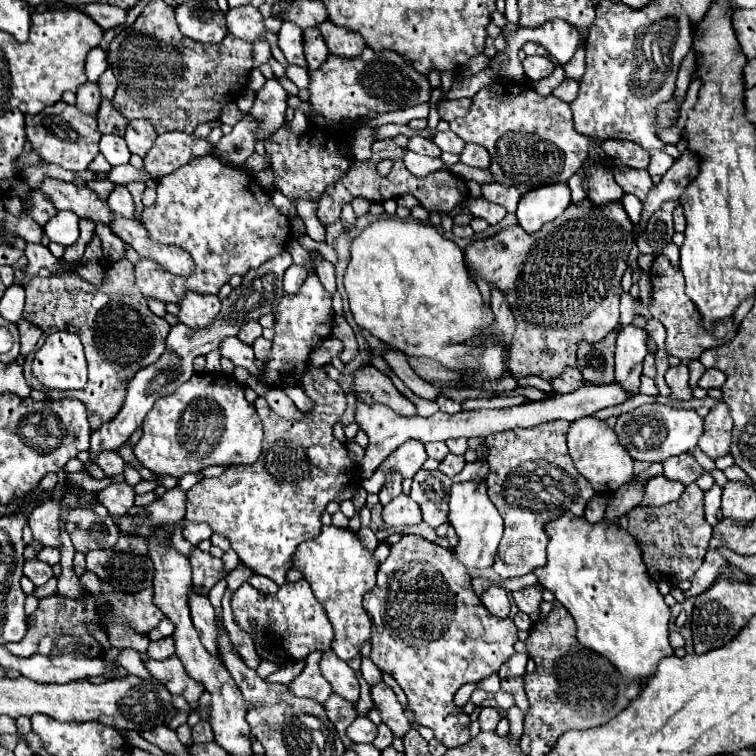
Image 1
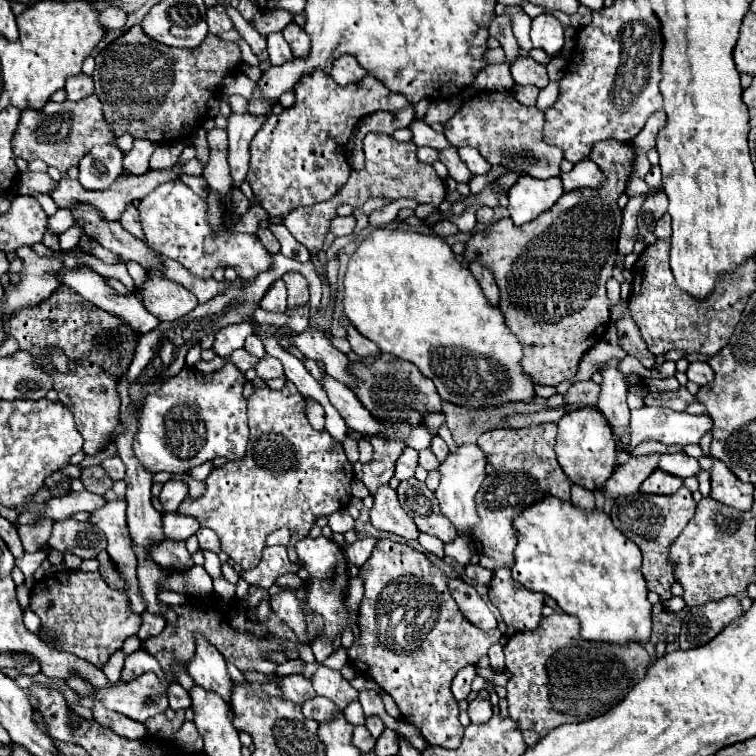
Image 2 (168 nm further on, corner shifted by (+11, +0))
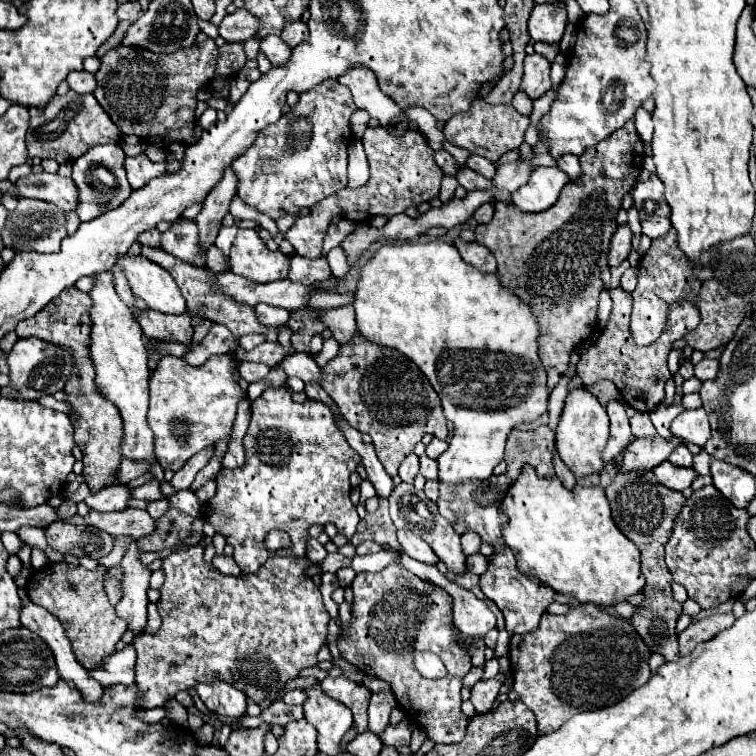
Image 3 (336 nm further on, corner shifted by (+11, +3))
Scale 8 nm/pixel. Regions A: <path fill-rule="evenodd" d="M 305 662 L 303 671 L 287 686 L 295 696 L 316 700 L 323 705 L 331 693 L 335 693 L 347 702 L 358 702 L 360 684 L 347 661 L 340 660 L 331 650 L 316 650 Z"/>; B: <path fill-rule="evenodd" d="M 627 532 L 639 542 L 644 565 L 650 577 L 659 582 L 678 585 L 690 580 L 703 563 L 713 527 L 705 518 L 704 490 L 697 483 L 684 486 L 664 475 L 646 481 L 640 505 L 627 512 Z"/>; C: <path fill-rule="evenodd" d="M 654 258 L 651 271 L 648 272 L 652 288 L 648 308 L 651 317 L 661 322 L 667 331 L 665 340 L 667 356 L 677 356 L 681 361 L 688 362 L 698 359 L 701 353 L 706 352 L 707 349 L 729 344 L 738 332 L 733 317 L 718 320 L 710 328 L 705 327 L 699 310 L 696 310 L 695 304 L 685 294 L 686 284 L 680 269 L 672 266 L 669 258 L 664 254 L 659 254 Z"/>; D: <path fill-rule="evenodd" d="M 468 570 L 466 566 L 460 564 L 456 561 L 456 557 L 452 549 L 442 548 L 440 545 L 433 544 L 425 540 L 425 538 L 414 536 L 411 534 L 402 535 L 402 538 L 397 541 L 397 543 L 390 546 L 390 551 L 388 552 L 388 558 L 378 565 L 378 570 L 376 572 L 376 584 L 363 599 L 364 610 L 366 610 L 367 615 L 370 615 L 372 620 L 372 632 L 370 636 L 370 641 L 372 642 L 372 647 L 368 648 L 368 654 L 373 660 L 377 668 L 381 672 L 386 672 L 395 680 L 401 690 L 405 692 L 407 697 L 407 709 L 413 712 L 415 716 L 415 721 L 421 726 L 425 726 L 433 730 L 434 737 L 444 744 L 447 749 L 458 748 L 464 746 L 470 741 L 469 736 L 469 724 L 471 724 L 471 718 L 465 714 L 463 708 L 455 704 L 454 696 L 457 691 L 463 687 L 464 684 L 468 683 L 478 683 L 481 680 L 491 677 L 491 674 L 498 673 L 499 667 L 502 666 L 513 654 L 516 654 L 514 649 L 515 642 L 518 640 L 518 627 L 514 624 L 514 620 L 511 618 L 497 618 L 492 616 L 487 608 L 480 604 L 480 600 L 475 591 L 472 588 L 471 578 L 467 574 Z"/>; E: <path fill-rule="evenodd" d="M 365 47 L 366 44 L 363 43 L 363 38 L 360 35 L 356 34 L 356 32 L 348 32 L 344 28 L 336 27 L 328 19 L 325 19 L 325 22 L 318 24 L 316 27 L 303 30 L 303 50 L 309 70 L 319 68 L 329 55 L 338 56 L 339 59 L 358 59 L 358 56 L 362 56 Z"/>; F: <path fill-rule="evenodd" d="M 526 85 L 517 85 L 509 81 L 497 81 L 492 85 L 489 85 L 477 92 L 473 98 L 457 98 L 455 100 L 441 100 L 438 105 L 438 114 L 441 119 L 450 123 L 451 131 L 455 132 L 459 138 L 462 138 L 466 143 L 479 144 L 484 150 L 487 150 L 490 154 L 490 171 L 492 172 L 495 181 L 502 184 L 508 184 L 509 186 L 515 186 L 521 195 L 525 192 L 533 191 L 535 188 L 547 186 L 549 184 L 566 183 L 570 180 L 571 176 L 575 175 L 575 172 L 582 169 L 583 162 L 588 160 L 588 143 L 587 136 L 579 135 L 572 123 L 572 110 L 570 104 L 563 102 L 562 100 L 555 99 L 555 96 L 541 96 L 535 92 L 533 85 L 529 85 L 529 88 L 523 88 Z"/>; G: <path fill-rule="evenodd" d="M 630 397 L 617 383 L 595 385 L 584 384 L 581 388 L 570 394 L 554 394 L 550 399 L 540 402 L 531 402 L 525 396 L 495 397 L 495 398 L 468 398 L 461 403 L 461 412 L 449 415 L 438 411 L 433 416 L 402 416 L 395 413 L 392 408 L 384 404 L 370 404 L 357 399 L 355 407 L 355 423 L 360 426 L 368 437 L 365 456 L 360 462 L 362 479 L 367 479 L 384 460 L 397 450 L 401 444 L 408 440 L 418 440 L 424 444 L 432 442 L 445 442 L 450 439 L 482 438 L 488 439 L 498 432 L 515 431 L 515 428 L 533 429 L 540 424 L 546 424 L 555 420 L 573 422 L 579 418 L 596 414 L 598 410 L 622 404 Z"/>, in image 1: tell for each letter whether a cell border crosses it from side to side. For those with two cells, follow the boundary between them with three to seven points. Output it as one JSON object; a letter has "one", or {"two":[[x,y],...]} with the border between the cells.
{"A":{"two":[[322,652],[318,659],[318,670],[333,692]]},"B":{"two":[[685,487],[677,499],[661,505],[640,505]]},"C":"one","D":"one","E":{"two":[[315,27],[319,30],[319,34],[329,54]]},"F":{"two":[[472,98],[466,113],[455,117],[450,123]]},"G":{"two":[[528,401],[499,409],[479,408],[462,410]]}}

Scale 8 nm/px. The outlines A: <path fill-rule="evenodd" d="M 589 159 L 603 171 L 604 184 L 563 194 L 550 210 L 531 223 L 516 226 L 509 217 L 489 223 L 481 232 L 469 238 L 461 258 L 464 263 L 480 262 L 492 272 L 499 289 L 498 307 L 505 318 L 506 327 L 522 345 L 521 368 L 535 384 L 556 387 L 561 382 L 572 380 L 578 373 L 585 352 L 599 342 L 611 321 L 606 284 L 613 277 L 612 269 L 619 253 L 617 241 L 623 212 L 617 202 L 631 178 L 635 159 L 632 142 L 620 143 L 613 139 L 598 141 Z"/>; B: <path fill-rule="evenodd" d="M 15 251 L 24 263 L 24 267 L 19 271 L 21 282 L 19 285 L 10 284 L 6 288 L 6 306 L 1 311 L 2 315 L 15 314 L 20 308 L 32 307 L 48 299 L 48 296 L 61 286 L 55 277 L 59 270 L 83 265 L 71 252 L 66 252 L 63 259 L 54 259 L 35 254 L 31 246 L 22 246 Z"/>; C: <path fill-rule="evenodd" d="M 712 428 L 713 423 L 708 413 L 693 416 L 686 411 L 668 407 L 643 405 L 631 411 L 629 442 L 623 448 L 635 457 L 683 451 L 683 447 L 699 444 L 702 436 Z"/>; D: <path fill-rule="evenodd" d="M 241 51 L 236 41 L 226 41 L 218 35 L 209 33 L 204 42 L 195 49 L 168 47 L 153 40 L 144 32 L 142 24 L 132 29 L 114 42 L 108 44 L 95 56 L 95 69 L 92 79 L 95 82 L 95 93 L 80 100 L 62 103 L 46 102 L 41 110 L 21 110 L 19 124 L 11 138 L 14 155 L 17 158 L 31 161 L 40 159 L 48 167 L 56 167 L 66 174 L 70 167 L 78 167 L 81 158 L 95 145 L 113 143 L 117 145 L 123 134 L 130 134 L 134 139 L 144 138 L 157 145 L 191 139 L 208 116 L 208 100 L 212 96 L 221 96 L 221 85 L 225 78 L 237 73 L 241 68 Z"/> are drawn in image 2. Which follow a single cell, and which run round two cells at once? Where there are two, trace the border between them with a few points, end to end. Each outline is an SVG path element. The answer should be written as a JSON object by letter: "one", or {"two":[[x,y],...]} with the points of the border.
{"A":"one","B":"one","C":{"two":[[682,447],[680,445],[670,446],[648,440],[642,441],[631,453]]},"D":{"two":[[95,93],[101,104],[103,120],[111,130],[112,141]]}}

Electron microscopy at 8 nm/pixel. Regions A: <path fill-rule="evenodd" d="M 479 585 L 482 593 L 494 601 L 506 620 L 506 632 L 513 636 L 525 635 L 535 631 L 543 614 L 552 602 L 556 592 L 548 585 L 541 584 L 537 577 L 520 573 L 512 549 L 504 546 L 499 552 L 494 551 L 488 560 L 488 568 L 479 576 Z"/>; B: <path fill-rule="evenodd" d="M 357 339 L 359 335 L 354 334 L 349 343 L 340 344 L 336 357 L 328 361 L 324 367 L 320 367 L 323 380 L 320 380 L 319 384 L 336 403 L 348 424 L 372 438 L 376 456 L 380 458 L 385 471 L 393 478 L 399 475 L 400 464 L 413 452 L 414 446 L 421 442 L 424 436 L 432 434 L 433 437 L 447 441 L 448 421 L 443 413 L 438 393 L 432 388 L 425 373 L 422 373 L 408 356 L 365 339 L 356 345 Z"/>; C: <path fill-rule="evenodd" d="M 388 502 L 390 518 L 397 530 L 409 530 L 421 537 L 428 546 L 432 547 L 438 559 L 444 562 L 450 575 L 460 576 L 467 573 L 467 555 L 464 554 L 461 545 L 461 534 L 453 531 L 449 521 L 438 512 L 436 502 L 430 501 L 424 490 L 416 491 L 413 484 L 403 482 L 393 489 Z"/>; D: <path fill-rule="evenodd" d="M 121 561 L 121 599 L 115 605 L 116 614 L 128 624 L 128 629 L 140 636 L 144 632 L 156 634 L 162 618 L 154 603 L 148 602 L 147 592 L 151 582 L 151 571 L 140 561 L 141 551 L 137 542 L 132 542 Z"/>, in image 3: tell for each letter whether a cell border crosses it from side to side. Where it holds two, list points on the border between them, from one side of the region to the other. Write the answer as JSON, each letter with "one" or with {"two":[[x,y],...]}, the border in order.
{"A":"one","B":"one","C":"one","D":{"two":[[149,603],[146,606],[145,631]]}}

